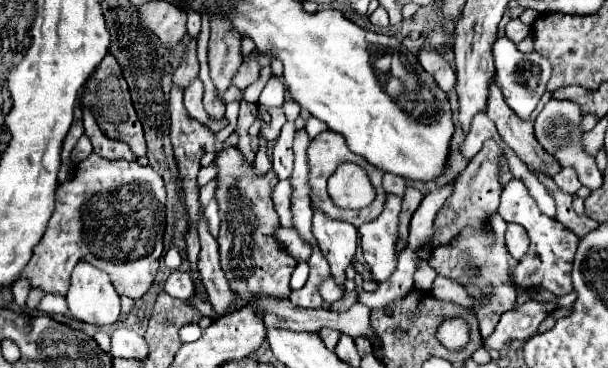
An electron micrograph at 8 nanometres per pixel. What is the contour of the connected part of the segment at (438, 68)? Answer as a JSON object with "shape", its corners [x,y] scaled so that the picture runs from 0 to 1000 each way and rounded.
{"shape":[[[694,133],[688,144],[688,166],[697,182],[701,198],[707,198],[714,209],[714,220],[720,226],[720,236],[743,264],[747,258],[747,231],[750,231],[750,204],[743,193],[743,182],[730,166],[727,149],[720,149],[720,139],[707,139],[707,133]]]}

